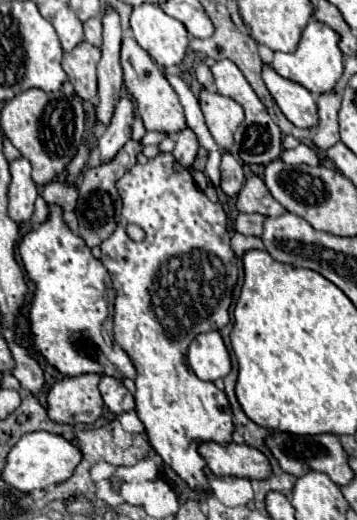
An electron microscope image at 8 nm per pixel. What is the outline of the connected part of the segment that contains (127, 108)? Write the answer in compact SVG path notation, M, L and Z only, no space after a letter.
M124 97L118 101L110 125L106 127L104 135L98 141L102 163L112 159L126 145L126 141L132 135L132 119L134 119L134 103Z

